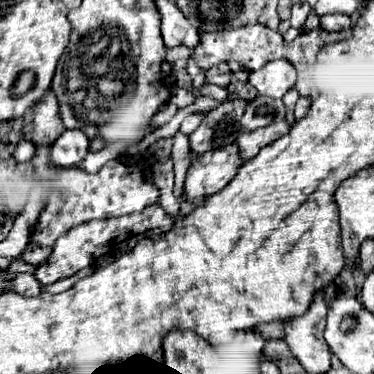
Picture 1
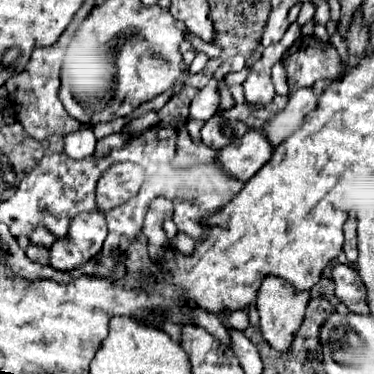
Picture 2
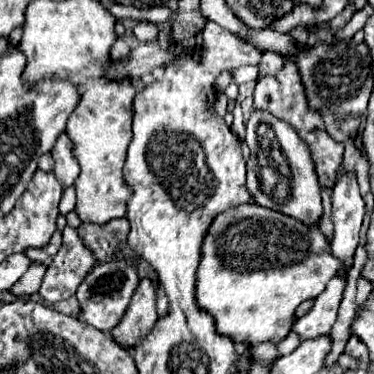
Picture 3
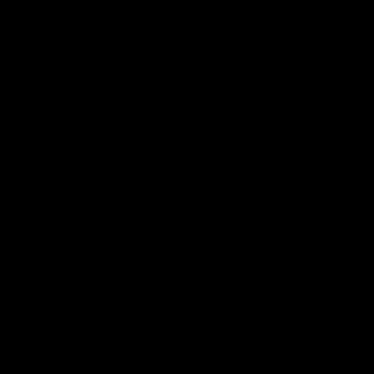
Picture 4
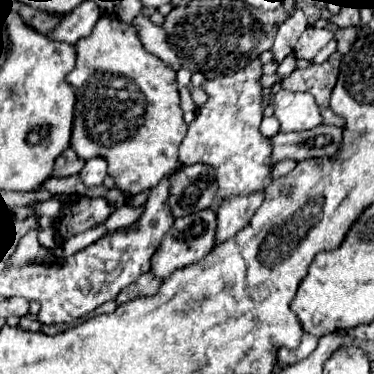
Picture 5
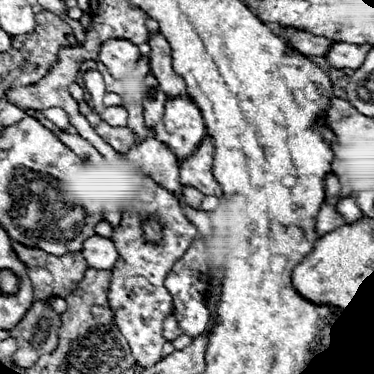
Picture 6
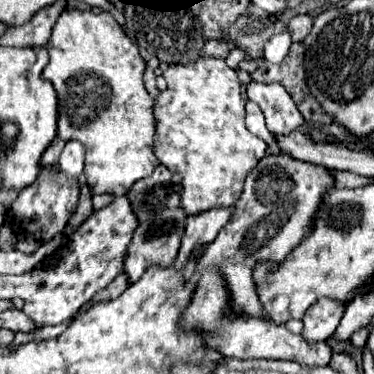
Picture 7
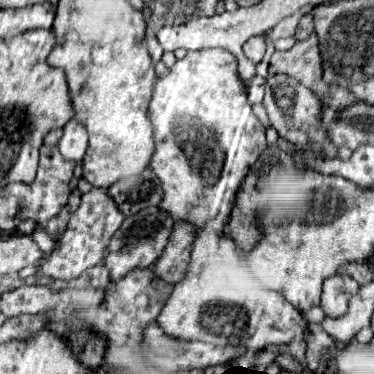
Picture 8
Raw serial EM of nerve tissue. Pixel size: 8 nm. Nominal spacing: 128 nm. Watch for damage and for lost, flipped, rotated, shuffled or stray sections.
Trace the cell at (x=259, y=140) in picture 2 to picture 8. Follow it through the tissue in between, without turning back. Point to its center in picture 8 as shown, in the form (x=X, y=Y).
(x=140, y=240)

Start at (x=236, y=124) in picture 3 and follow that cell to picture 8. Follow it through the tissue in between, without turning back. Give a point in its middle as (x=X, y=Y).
(x=231, y=30)

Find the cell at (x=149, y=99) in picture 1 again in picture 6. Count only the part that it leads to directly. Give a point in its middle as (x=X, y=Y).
(x=34, y=183)

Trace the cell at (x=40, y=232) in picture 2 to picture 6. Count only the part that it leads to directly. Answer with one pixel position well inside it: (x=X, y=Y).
(x=172, y=329)

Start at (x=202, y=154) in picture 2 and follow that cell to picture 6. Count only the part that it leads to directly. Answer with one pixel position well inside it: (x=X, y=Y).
(x=153, y=158)

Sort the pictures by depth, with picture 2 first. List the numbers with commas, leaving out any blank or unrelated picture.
2, 6, 1, 5, 7, 8, 3

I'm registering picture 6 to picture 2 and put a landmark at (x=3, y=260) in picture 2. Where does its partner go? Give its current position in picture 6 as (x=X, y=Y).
(x=184, y=363)

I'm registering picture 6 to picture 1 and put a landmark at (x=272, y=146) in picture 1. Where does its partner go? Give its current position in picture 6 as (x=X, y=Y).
(x=186, y=92)

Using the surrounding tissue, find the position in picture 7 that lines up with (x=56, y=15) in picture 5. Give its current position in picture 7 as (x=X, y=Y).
(x=28, y=10)

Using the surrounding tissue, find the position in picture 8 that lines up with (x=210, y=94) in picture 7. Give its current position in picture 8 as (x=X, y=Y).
(x=216, y=79)

